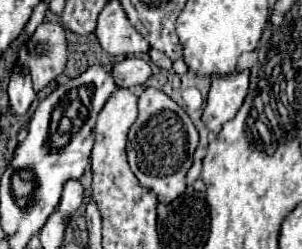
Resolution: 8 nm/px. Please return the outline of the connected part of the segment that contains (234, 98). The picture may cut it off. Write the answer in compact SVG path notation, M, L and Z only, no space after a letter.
M249 69L223 77L213 77L203 113L205 125L211 131L219 133L221 127L227 121L231 121L239 111L247 91L249 91Z

